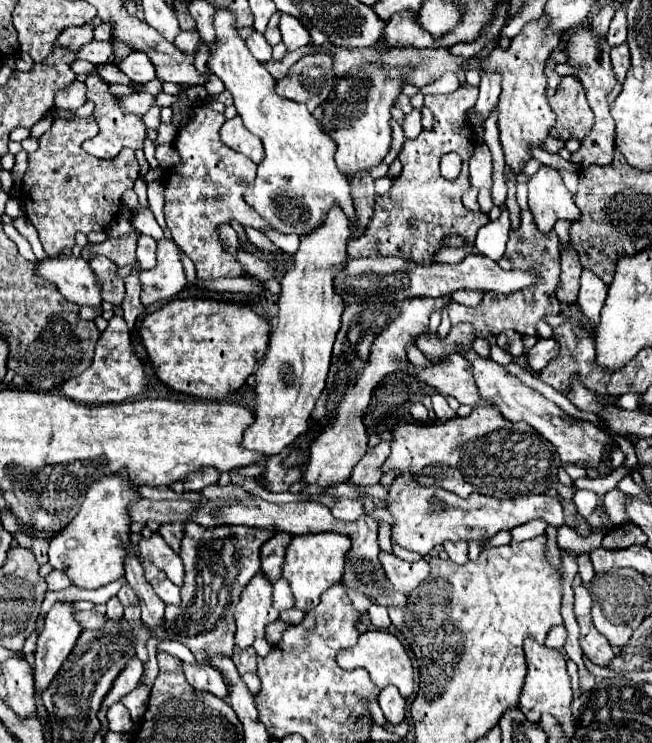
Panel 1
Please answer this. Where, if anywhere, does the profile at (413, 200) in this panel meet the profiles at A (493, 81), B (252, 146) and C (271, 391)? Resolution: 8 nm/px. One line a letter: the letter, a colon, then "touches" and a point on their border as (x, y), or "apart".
A: touches (477, 97)
B: apart
C: touches (346, 248)

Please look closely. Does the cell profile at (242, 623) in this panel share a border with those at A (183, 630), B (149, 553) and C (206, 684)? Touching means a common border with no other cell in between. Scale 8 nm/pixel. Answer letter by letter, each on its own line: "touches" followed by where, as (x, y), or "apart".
A: touches (236, 606)
B: apart
C: apart

